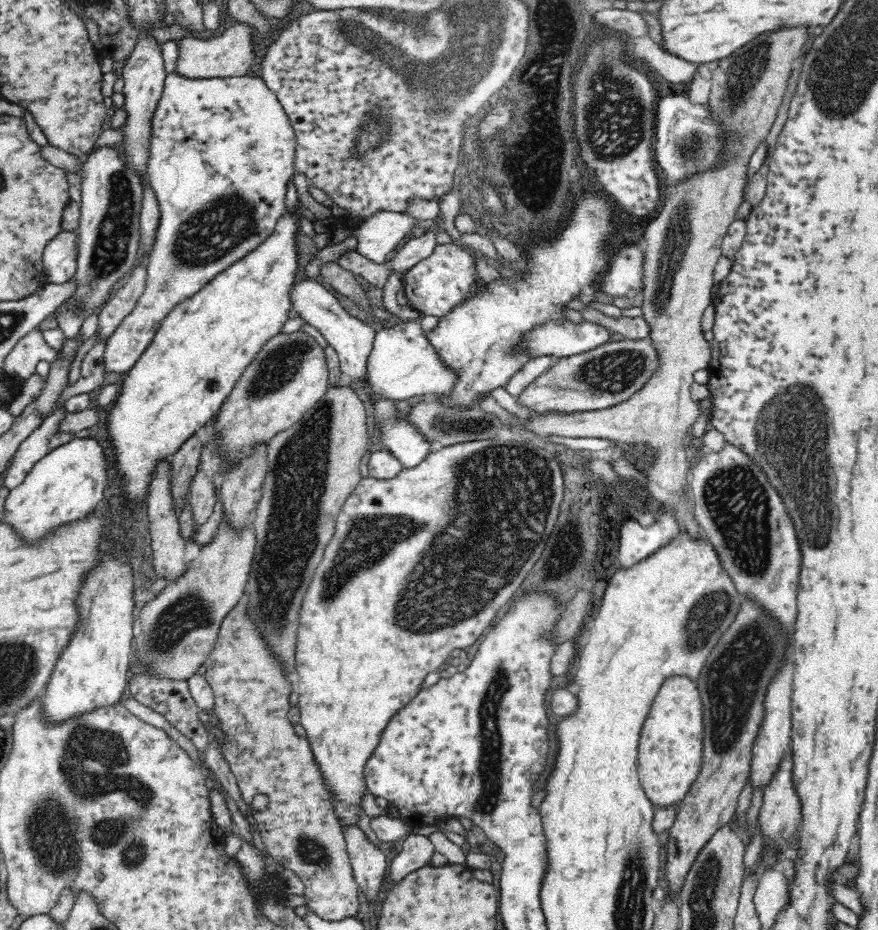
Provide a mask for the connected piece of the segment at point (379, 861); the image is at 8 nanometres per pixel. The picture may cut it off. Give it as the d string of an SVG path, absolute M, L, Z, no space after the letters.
M350 822L343 828L343 836L347 845L353 875L359 889L370 902L381 903L381 891L386 874L386 856L379 845L373 844L367 838L357 822Z

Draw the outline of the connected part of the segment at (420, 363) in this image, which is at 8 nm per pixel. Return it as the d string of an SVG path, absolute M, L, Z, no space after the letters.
M419 320L406 321L404 324L380 330L375 334L373 348L366 362L366 376L351 380L342 374L341 381L362 399L366 412L368 446L360 460L361 477L369 476L367 465L370 447L373 444L372 439L378 424L375 412L376 402L380 399L406 400L406 398L420 396L420 394L451 395L458 377L457 370L444 363L444 359L440 358L440 353L432 347Z

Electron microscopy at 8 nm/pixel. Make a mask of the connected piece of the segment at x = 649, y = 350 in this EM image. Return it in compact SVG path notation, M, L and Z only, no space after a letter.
M649 336L636 340L613 337L593 350L556 360L556 363L519 394L519 401L536 412L607 409L628 400L638 392L657 373L659 366L660 351Z

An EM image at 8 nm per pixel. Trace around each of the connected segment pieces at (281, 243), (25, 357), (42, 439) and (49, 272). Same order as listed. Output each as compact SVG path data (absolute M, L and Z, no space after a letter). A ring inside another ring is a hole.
M286 212L278 219L274 232L258 248L236 260L191 298L172 308L140 359L124 373L120 392L111 402L110 411L106 412L105 424L113 449L114 468L120 480L121 505L125 510L135 513L143 505L157 464L160 461L170 462L170 457L188 438L215 418L246 367L289 320L293 308L290 288L298 274L298 252L294 241L296 230L296 220Z
M34 329L16 342L3 361L3 370L7 376L15 380L25 380L35 373L35 368L40 361L55 364L60 360L66 360L62 357L62 351L51 348L44 341L42 333Z
M64 408L55 409L42 422L42 425L20 444L12 460L9 462L8 468L6 468L3 481L4 487L13 489L21 482L24 482L26 474L30 472L30 469L36 462L49 453L48 442L58 431L59 423L64 420L64 414L66 413L67 411Z
M74 231L58 232L42 252L47 282L67 283L76 272L76 235Z

